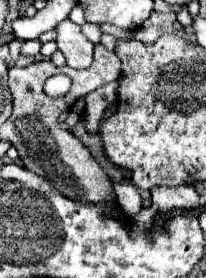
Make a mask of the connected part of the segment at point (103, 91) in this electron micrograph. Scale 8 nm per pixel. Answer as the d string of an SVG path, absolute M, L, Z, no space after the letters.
M117 81L111 85L99 87L93 93L87 95L87 107L85 107L85 119L87 119L87 131L95 133L99 129L99 121L103 119L105 109L115 103L117 97Z

